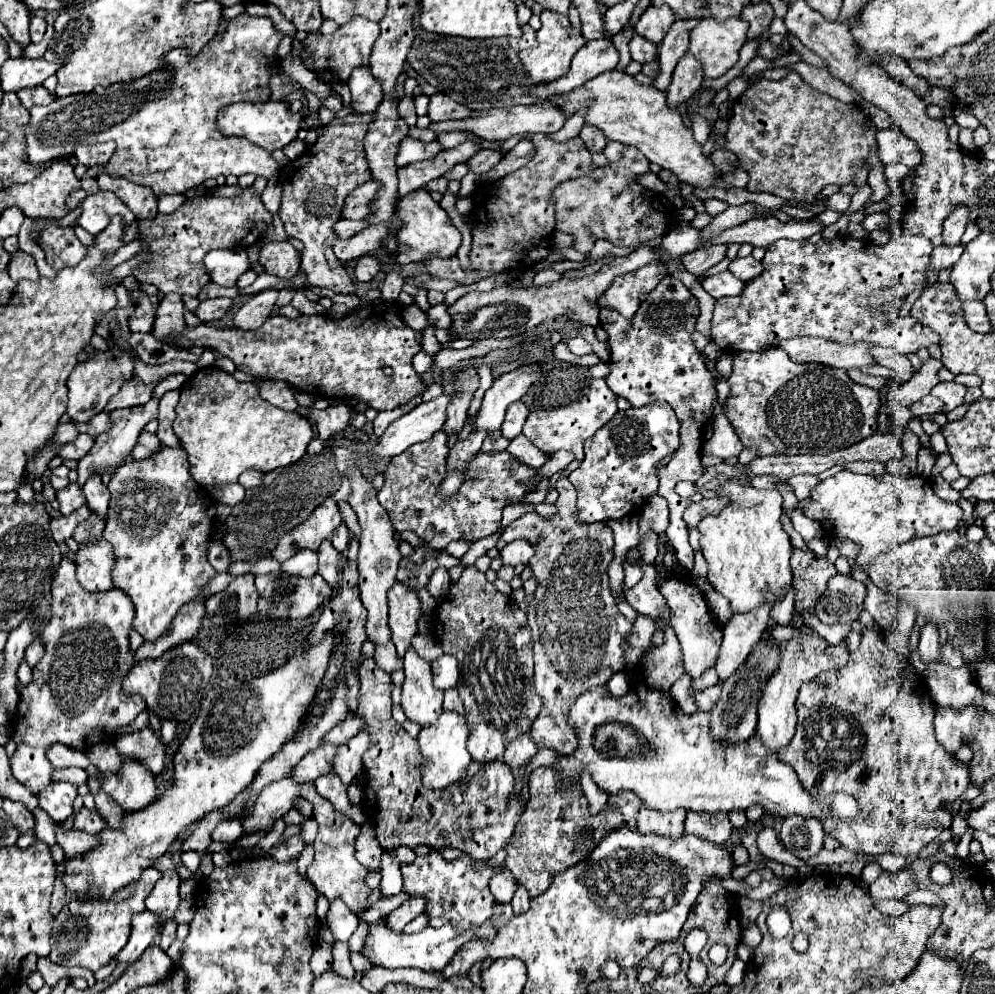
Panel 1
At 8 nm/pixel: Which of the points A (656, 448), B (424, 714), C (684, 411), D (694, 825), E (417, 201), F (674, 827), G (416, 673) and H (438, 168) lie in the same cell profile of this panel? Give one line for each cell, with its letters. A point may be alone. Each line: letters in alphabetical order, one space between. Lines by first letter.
A
B G
C
D
E
F
H

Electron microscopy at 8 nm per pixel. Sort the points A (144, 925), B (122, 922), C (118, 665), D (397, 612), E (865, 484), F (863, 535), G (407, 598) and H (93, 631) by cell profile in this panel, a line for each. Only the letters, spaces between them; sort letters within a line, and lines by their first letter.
A
B
C H
D G
E F

